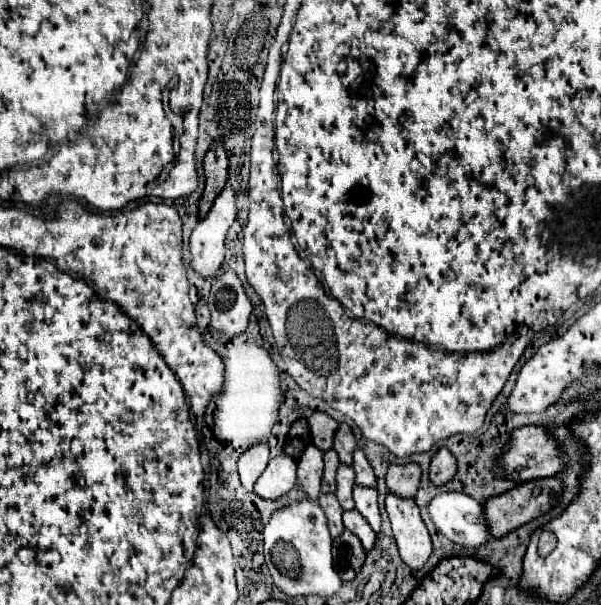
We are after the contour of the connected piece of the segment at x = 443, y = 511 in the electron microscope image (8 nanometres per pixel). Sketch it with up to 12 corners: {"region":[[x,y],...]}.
{"region":[[439,492],[427,512],[459,546],[491,540],[483,508],[461,492]]}

